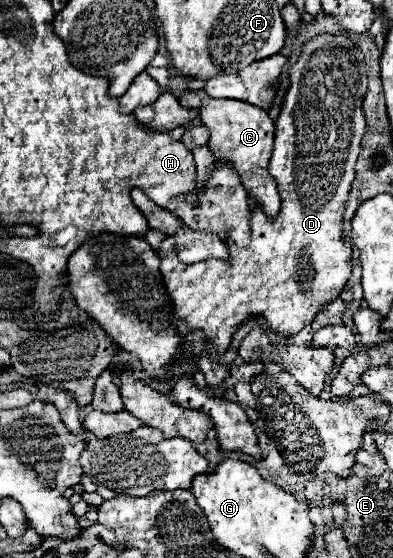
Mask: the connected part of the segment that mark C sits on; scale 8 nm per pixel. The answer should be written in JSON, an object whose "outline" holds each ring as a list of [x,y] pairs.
{"outline":[[[186,90],[180,96],[180,104],[186,108],[200,110],[202,124],[210,128],[208,148],[214,152],[214,156],[226,156],[236,166],[244,188],[262,206],[266,216],[274,218],[280,210],[280,192],[276,180],[268,174],[268,160],[272,156],[272,142],[274,142],[274,122],[268,116],[268,112],[240,100],[212,98],[206,94],[206,90],[194,90],[194,92]]]}

